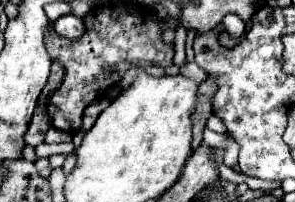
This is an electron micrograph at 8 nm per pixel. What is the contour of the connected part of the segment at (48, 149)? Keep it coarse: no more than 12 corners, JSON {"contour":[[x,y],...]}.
{"contour":[[42,144],[36,154],[48,158],[52,154],[70,154],[74,144]]}

